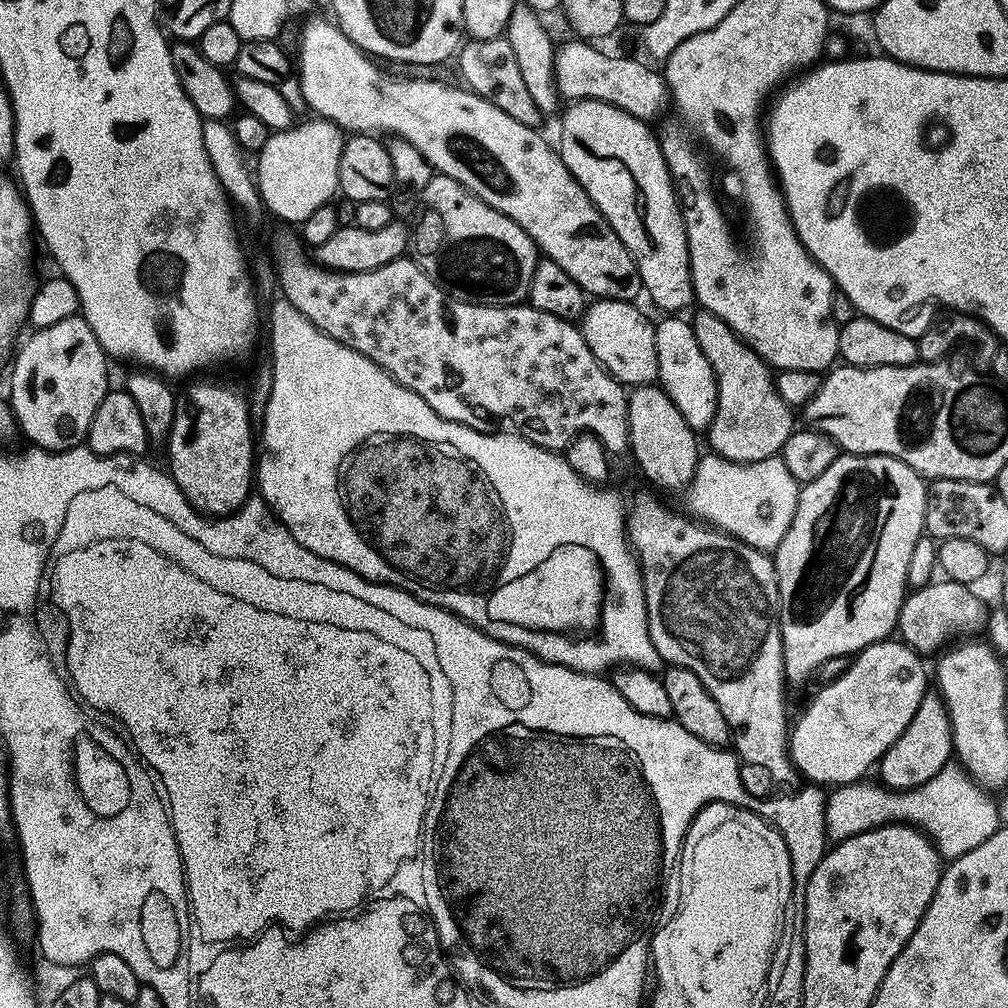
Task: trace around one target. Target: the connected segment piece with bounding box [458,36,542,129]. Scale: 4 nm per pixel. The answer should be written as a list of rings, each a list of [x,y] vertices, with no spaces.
[[[504,37],[486,38],[485,40],[469,39],[459,49],[460,76],[469,92],[476,92],[486,102],[498,106],[502,114],[510,114],[514,122],[522,122],[522,126],[534,129],[541,127],[542,114],[538,110],[538,102],[530,94],[530,89],[522,79],[522,70],[518,70],[518,57],[514,55],[514,46]]]

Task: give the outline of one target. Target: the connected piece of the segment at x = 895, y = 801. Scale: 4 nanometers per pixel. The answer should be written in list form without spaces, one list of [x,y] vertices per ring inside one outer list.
[[[959,766],[946,767],[934,774],[930,782],[922,782],[922,786],[905,792],[893,792],[868,783],[841,784],[827,793],[824,834],[829,841],[839,842],[854,834],[881,828],[883,824],[910,824],[931,840],[945,861],[951,862],[974,850],[974,846],[982,846],[986,838],[1002,827],[1000,812],[988,797],[991,795]]]

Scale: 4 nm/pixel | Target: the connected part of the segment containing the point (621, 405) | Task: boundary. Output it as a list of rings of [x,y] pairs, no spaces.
[[[401,258],[390,262],[386,266],[378,266],[378,270],[369,272],[333,272],[323,266],[317,266],[311,259],[302,262],[302,270],[296,268],[279,268],[280,288],[283,299],[290,301],[319,332],[326,333],[347,348],[353,348],[358,354],[370,358],[383,372],[390,375],[399,384],[406,386],[426,406],[430,406],[438,415],[447,420],[470,426],[479,432],[511,432],[514,436],[521,436],[523,440],[534,442],[551,452],[563,453],[568,443],[580,435],[581,432],[594,434],[602,442],[602,446],[613,457],[620,456],[629,451],[628,447],[628,392],[625,385],[613,378],[608,371],[594,358],[590,346],[586,346],[583,331],[573,321],[564,320],[560,316],[543,312],[529,306],[527,303],[511,304],[505,308],[495,308],[489,304],[471,304],[465,300],[451,296],[434,283],[430,276],[420,269],[419,263],[412,258]]]

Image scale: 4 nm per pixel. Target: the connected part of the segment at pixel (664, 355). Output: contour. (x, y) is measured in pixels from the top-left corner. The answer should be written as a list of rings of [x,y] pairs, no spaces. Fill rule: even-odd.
[[[676,314],[665,315],[663,319],[664,321],[659,321],[656,324],[659,387],[664,389],[665,394],[670,398],[670,402],[674,402],[674,406],[678,406],[678,414],[682,414],[682,418],[686,418],[686,426],[690,426],[692,431],[697,434],[703,433],[714,422],[714,414],[718,406],[716,375],[706,358],[706,354],[702,354],[702,346],[698,346],[698,338],[694,338],[691,323]]]

